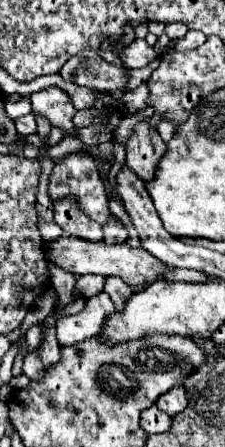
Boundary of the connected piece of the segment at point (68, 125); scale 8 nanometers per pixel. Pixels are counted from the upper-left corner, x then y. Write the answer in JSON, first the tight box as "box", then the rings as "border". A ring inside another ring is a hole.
{"box":[30,87,78,137],"border":[[[46,87],[30,95],[32,113],[38,117],[46,117],[52,127],[58,127],[64,135],[74,137],[78,127],[74,125],[76,109],[70,97],[60,87]]]}

